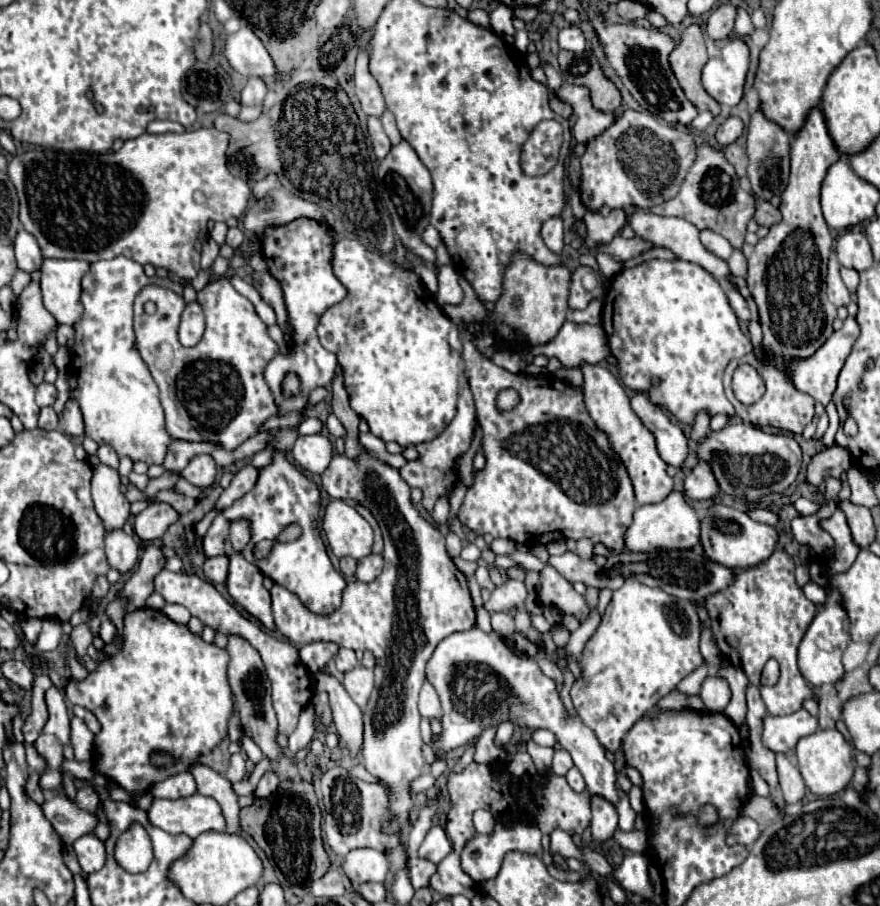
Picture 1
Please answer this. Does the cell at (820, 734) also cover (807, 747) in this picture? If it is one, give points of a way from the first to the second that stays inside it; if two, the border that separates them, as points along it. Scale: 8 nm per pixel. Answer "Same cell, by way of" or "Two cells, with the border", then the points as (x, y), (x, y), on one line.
Same cell, by way of (813, 740)

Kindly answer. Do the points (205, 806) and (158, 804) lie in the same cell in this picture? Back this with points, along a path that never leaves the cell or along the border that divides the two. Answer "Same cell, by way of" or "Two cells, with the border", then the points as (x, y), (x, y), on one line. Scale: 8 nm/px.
Same cell, by way of (193, 803), (185, 802)

